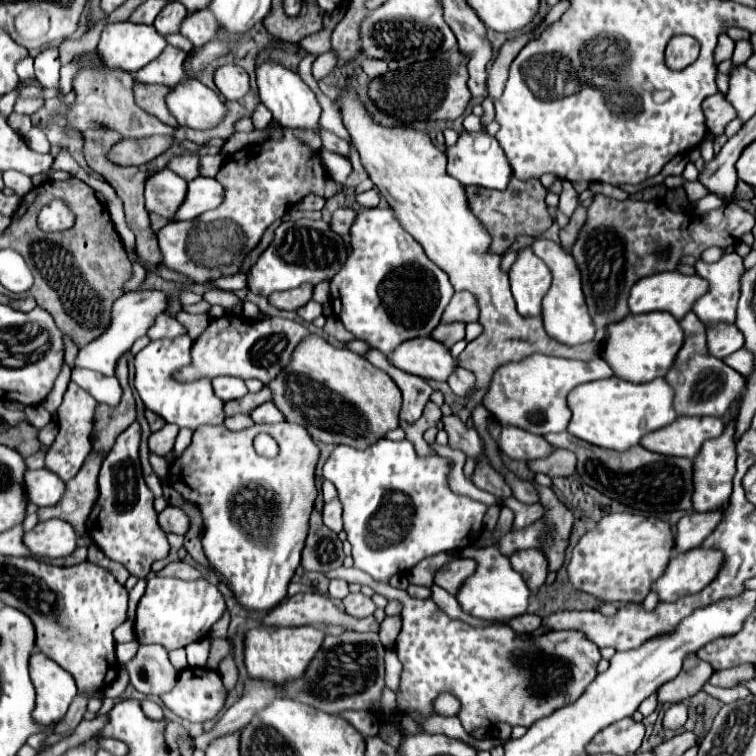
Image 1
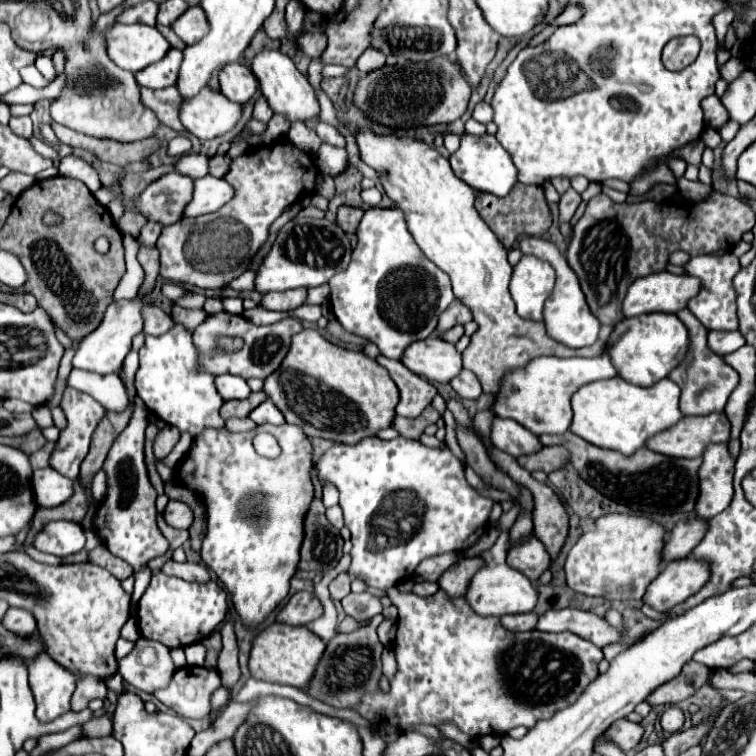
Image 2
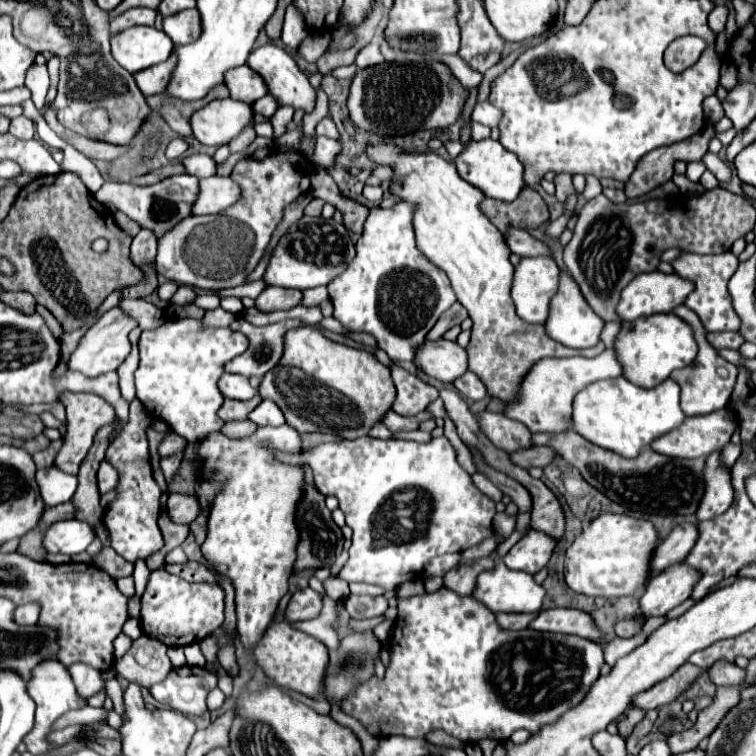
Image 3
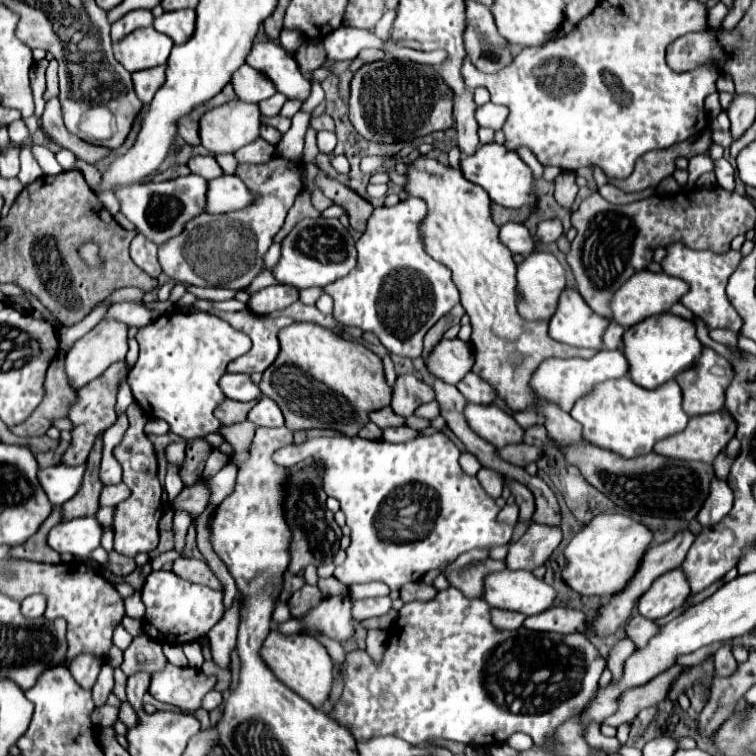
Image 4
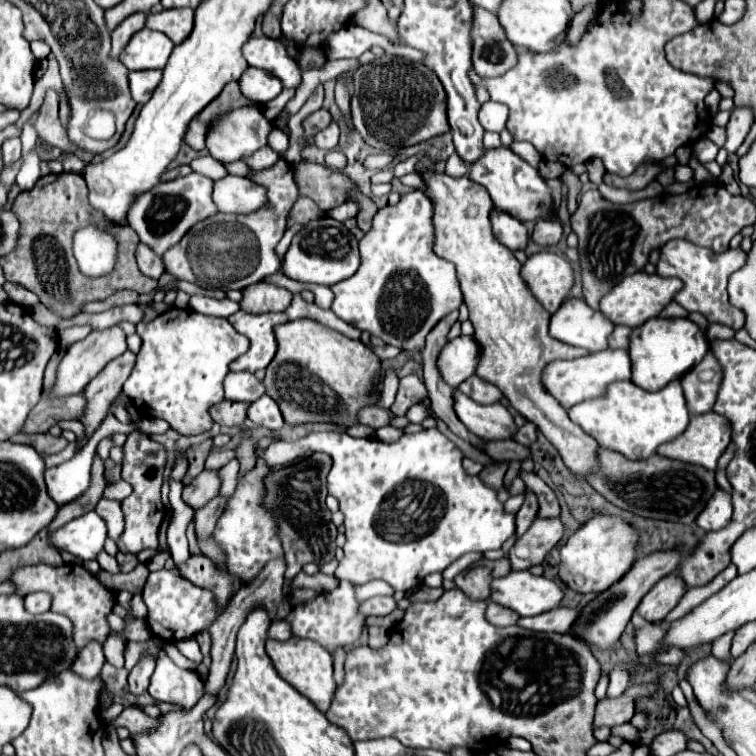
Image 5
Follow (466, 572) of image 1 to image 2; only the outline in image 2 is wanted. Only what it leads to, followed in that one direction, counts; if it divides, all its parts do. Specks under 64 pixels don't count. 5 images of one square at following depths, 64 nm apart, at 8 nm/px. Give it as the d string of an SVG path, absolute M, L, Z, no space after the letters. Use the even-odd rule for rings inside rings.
M460 558L454 566L450 566L440 578L438 586L448 592L448 596L464 596L472 576L484 566L482 558Z

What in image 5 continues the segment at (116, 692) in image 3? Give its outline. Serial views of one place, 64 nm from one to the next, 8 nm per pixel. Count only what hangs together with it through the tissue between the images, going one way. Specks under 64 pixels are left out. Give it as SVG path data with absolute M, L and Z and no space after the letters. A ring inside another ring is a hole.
M128 706L122 710L122 714L114 720L114 726L126 726L130 730L130 734L142 734L142 732L150 732L152 728L156 728L156 718L150 718L142 712L142 708L138 706Z

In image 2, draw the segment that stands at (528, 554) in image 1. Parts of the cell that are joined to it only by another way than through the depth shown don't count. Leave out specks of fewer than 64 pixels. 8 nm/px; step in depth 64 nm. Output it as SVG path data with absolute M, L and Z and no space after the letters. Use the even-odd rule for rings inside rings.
M532 538L532 540L508 550L508 564L514 570L528 576L532 582L538 582L542 572L548 570L548 566L550 566L550 556L544 550L544 546L540 544L540 540Z

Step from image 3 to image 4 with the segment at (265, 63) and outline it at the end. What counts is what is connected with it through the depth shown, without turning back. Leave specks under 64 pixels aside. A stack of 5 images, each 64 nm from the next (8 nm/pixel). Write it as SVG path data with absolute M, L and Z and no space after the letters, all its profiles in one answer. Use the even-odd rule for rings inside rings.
M256 42L246 62L274 82L276 92L288 100L306 102L310 96L310 80L304 78L296 60L276 42Z

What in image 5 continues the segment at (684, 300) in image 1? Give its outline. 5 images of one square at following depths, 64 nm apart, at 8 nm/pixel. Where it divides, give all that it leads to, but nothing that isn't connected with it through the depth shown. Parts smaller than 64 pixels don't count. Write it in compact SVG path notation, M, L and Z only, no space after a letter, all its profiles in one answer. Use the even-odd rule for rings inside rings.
M636 272L632 276L626 276L618 286L612 288L612 292L608 292L608 296L604 296L600 300L600 312L606 318L610 318L614 324L636 328L636 326L644 324L646 320L658 316L674 300L676 292L682 286L684 284L678 278L664 278L664 276L658 276L658 274Z

